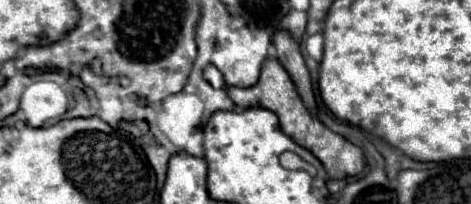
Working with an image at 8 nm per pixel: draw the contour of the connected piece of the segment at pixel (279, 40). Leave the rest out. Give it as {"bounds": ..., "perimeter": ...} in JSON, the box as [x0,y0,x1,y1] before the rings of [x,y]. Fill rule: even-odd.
{"bounds":[273,30,313,94],"perimeter":[[[275,30],[273,32],[273,44],[277,48],[279,62],[291,74],[297,90],[301,94],[313,94],[309,72],[307,72],[307,66],[303,62],[303,56],[299,52],[299,44],[291,38],[291,34],[287,30]]]}

